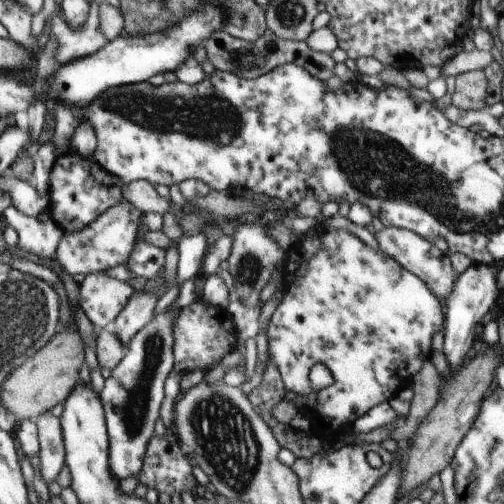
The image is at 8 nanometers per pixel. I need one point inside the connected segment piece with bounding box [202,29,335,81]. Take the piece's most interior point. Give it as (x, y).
(226, 53)

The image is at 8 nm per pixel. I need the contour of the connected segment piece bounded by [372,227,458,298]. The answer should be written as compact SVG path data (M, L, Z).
M383 227L382 230L373 233L374 244L388 257L395 259L402 267L417 275L419 280L428 286L439 298L445 298L454 288L458 274L451 267L449 257L434 245L421 238L418 234L399 227Z

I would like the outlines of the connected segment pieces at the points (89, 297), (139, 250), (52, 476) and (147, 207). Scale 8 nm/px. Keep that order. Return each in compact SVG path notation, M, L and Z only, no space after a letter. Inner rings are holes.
M103 271L84 276L78 284L78 305L96 333L122 312L135 294L133 289L128 282L106 276Z
M143 235L140 237L136 236L134 249L128 257L126 265L128 265L132 272L132 276L135 276L135 278L142 276L150 280L163 268L165 256L163 256L163 250L145 244L142 236Z
M47 411L36 418L35 424L38 436L37 456L40 462L40 473L44 482L48 484L55 481L64 462L60 419Z
M139 179L121 185L122 198L132 204L141 214L145 212L158 212L163 215L165 212L176 211L177 207L159 194L155 193L154 186L146 180Z

